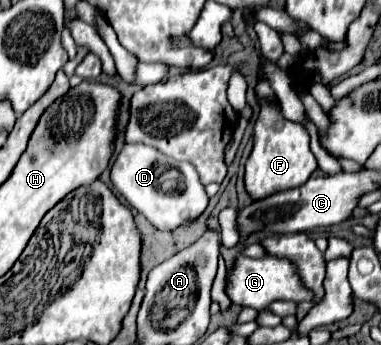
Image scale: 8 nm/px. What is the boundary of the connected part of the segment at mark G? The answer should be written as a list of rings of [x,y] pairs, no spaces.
[[[237,256],[231,266],[231,272],[227,272],[225,294],[231,298],[233,304],[239,304],[243,308],[249,306],[255,310],[261,310],[275,300],[299,302],[311,296],[311,292],[307,292],[307,288],[299,284],[299,276],[295,276],[295,268],[291,268],[291,264],[287,264],[285,260],[271,260],[271,258],[255,260],[255,258],[245,258],[245,256]]]

